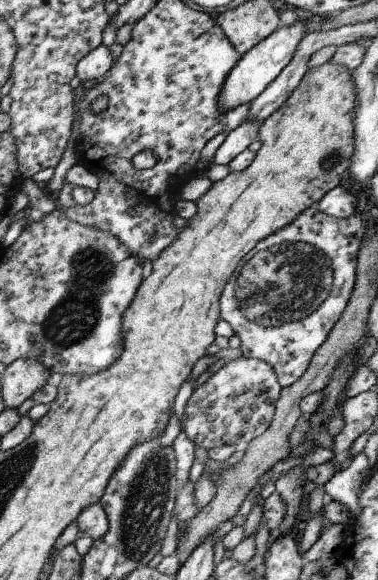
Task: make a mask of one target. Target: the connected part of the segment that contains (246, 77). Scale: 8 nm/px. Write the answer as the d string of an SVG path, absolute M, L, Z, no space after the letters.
M295 21L292 26L280 26L270 36L259 42L252 50L241 55L238 64L230 70L228 78L224 80L222 92L218 94L218 106L223 113L234 110L242 104L252 102L279 74L288 66L298 42L302 40L306 31L305 21Z

